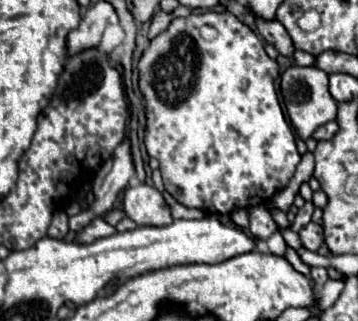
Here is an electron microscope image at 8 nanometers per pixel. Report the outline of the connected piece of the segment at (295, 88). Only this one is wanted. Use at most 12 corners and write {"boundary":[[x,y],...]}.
{"boundary":[[290,66],[280,92],[300,140],[336,118],[328,74]]}

